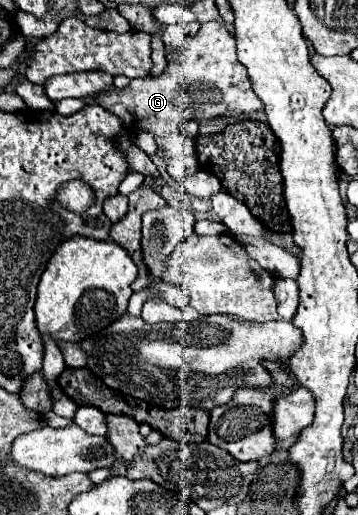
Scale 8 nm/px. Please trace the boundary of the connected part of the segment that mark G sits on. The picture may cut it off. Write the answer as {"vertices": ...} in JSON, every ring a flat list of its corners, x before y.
{"vertices":[[222,19,216,21,208,21,202,23,196,37,186,43,178,51,174,51,174,61,170,61,164,69,164,73,160,77,144,77,144,79,132,79,130,85,126,89,110,89,106,93,100,93,96,97,96,103,100,107,104,107,106,111,118,115,128,133,134,133,138,129,150,131,154,137,158,135,168,135,172,131,180,131,180,125,188,119,194,121,202,121,202,119,210,119,210,117,218,117,218,115,244,115,244,113,252,113,256,109,262,109,262,101,258,99,258,95,252,89,248,71,242,67,242,63,236,57,236,39,230,27,226,27,226,23]]}

